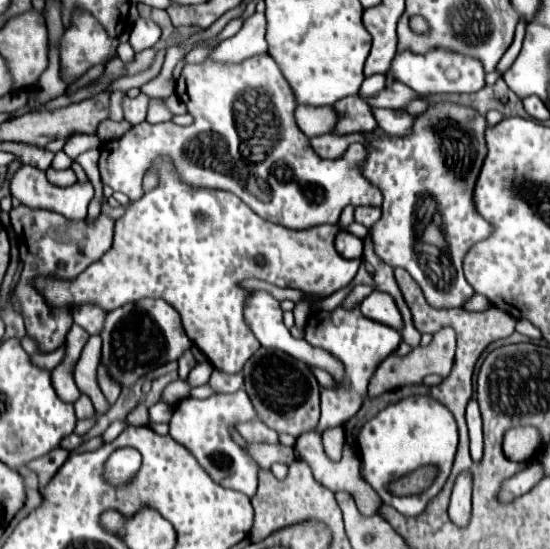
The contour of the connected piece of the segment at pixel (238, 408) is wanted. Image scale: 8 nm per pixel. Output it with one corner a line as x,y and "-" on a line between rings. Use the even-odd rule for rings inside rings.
237,390
233,394
213,394
205,400
197,398
185,398
181,400
171,416
169,422
169,436
175,438
175,442
189,446
193,456
199,460
199,464
207,470
207,474
221,486
239,490
247,494
249,498
257,490
257,474
259,466
257,462
231,438
231,430
243,422
255,418
253,404
249,402
249,396
245,390

